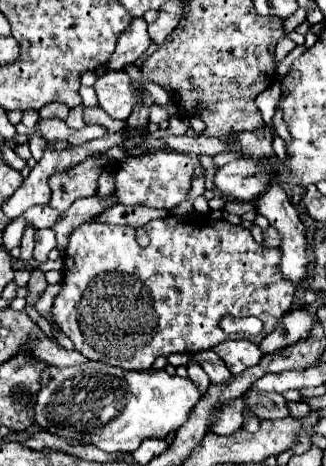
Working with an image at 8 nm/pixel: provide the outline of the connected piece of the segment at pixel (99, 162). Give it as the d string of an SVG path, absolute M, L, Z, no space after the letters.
M93 154L65 172L55 172L49 178L51 188L49 204L57 210L67 210L77 198L97 194L97 180L103 170L105 158L101 154Z

